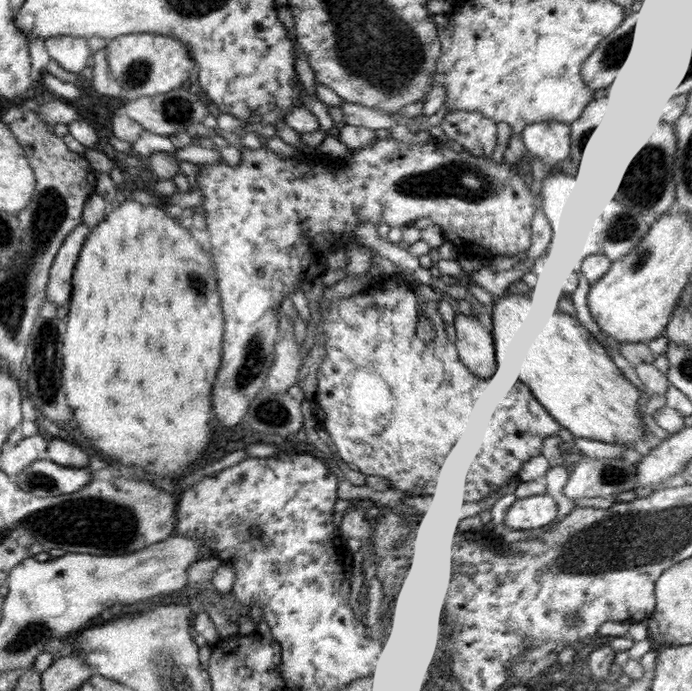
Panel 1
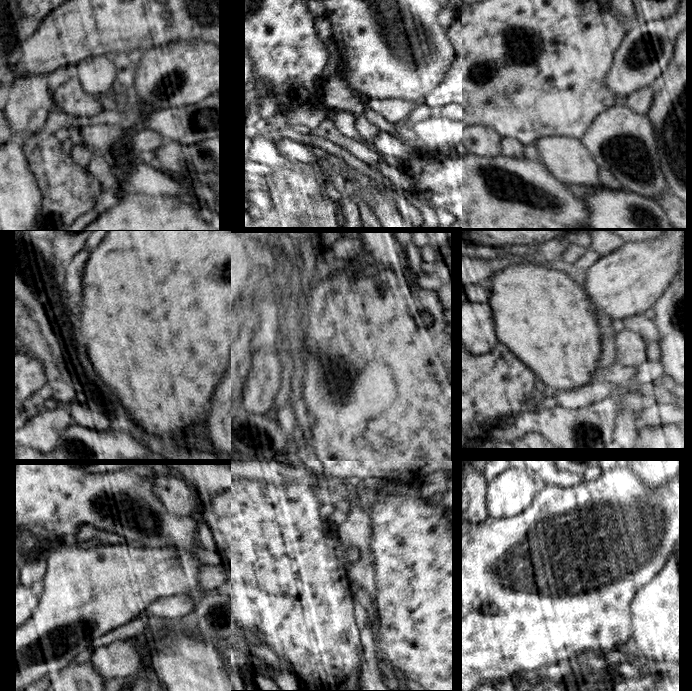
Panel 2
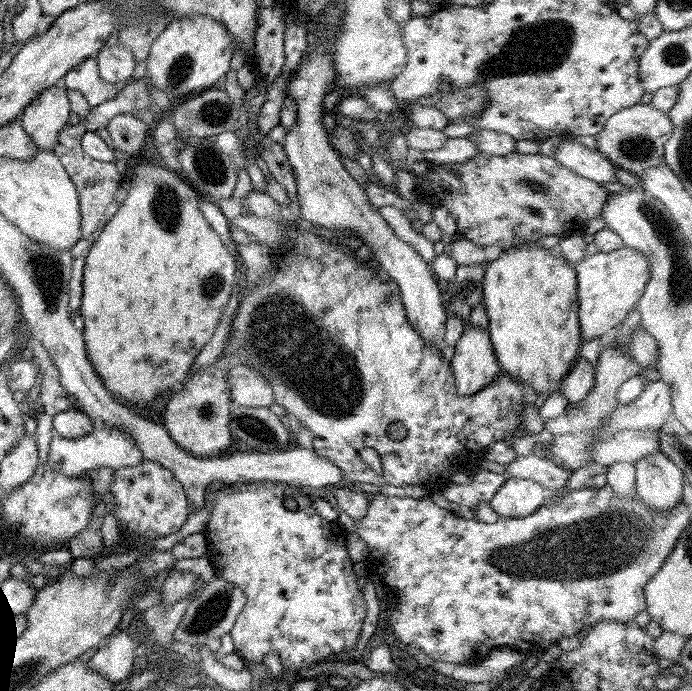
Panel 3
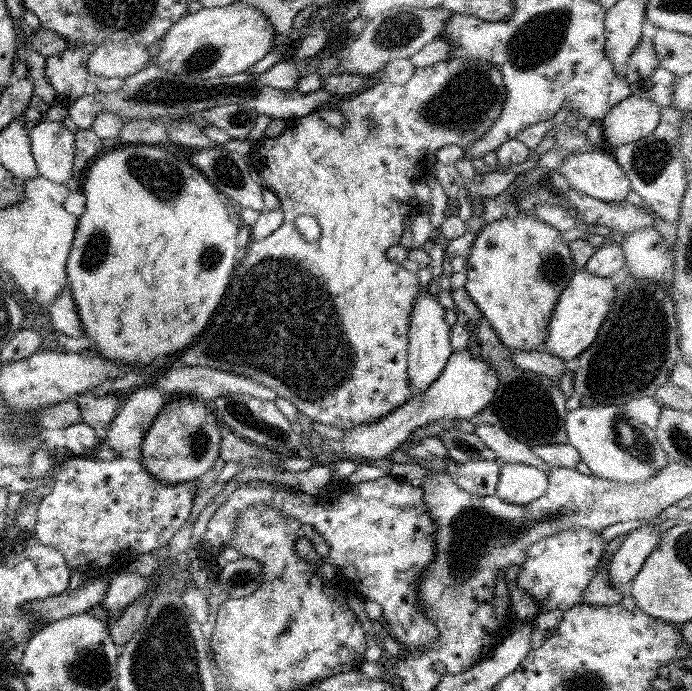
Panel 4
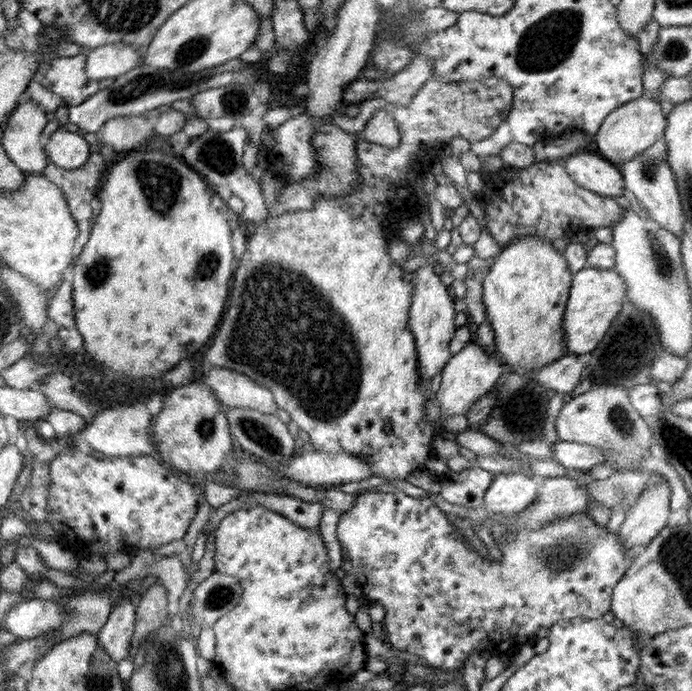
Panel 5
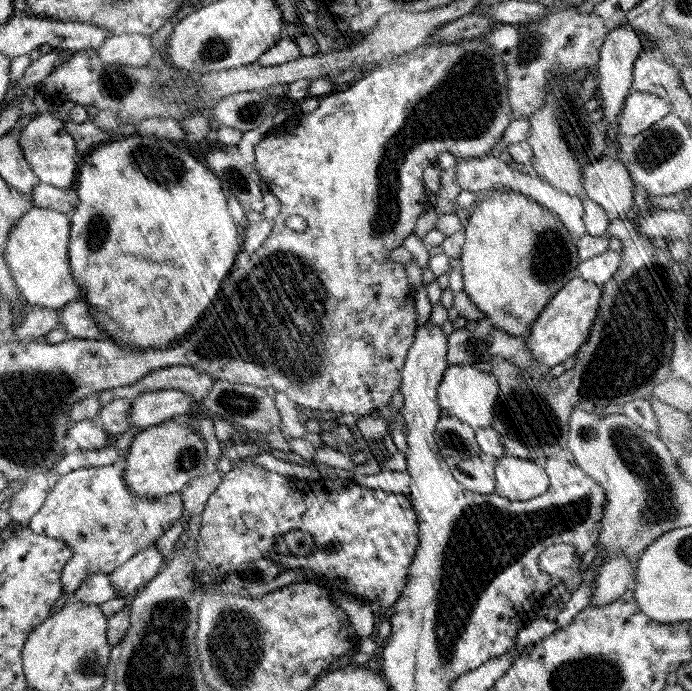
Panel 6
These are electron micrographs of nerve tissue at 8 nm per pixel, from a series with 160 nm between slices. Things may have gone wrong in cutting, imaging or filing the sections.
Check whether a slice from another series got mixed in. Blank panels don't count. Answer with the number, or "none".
none

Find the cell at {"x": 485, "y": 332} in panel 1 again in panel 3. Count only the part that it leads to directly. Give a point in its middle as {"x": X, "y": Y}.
{"x": 474, "y": 366}

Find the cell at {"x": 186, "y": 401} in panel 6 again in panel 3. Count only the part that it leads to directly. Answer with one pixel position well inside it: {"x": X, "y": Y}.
{"x": 111, "y": 448}

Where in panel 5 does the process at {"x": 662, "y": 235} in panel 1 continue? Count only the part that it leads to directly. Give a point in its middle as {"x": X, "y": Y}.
{"x": 596, "y": 298}

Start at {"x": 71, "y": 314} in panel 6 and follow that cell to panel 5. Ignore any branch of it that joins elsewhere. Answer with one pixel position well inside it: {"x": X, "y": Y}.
{"x": 60, "y": 307}

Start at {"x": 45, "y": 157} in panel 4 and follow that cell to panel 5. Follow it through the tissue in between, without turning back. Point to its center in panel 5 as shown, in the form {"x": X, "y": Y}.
{"x": 67, "y": 150}

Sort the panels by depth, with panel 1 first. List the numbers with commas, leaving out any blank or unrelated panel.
1, 2, 3, 5, 4, 6

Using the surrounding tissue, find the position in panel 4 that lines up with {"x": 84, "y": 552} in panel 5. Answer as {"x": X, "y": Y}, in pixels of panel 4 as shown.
{"x": 82, "y": 552}

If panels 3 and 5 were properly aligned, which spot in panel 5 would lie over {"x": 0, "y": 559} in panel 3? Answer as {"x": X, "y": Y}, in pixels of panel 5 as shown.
{"x": 1, "y": 551}

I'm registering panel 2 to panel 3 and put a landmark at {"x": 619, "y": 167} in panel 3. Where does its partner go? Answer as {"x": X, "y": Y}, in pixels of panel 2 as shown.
{"x": 614, "y": 173}

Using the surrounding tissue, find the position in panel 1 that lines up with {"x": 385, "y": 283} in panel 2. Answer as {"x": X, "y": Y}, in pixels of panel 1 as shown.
{"x": 382, "y": 284}

